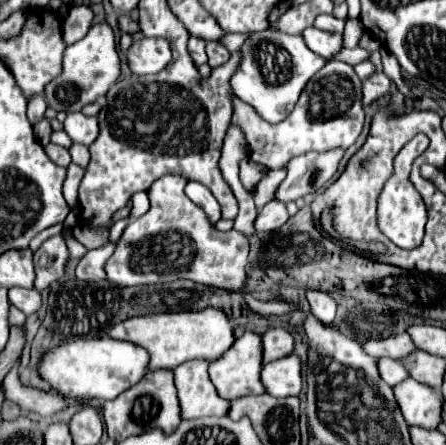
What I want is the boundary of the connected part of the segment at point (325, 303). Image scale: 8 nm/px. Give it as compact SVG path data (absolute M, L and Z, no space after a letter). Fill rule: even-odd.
M307 290L305 296L307 296L307 302L309 302L309 306L311 306L311 312L313 312L321 322L333 322L337 304L335 304L335 300L333 300L333 296L331 296L329 292Z

